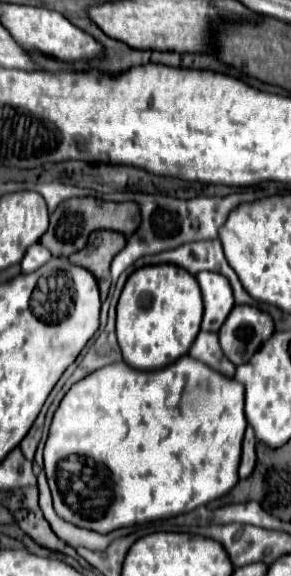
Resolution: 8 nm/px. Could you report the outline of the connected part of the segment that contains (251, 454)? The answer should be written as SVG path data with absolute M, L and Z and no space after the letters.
M247 427L245 441L243 441L243 457L241 457L241 467L239 467L239 479L247 479L255 469L255 463L257 463L255 445L257 445L257 439L255 439L251 427Z

